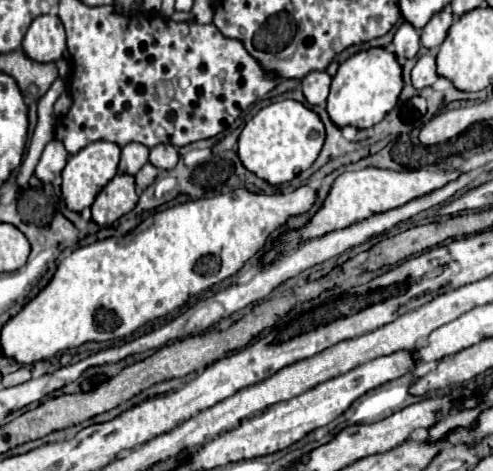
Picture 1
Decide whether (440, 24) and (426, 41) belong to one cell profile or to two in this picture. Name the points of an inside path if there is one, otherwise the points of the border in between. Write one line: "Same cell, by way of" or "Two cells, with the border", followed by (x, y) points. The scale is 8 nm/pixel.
Same cell, by way of (436, 34)

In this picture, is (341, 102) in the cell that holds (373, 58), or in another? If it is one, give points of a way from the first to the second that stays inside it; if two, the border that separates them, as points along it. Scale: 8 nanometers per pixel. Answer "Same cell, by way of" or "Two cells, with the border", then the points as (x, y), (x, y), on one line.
Same cell, by way of (360, 80)

